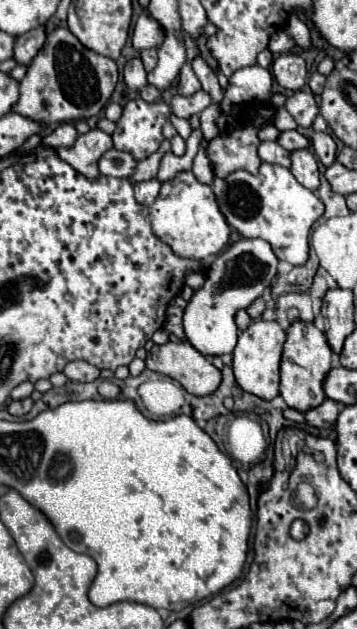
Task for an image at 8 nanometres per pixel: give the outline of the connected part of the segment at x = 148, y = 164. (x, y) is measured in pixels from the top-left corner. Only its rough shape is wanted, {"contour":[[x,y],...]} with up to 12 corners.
{"contour":[[169,141],[144,160],[129,183],[149,181],[157,175],[161,158],[171,149]]}

